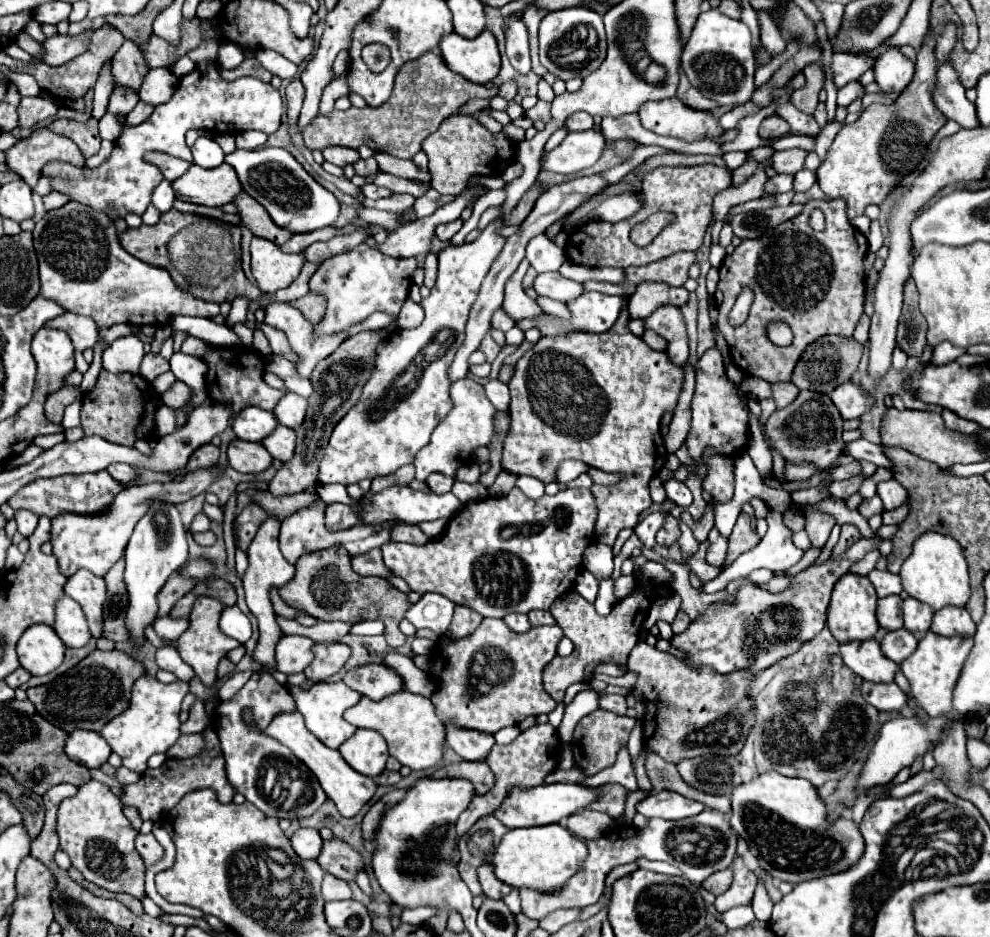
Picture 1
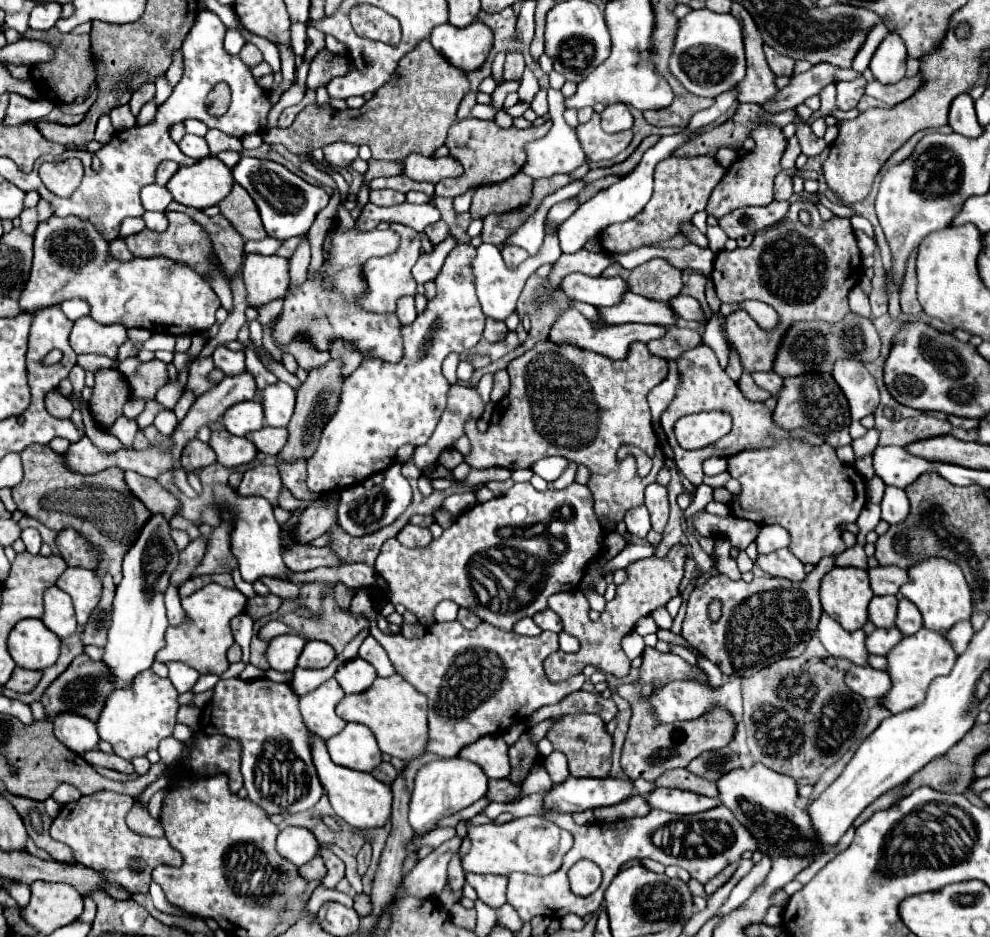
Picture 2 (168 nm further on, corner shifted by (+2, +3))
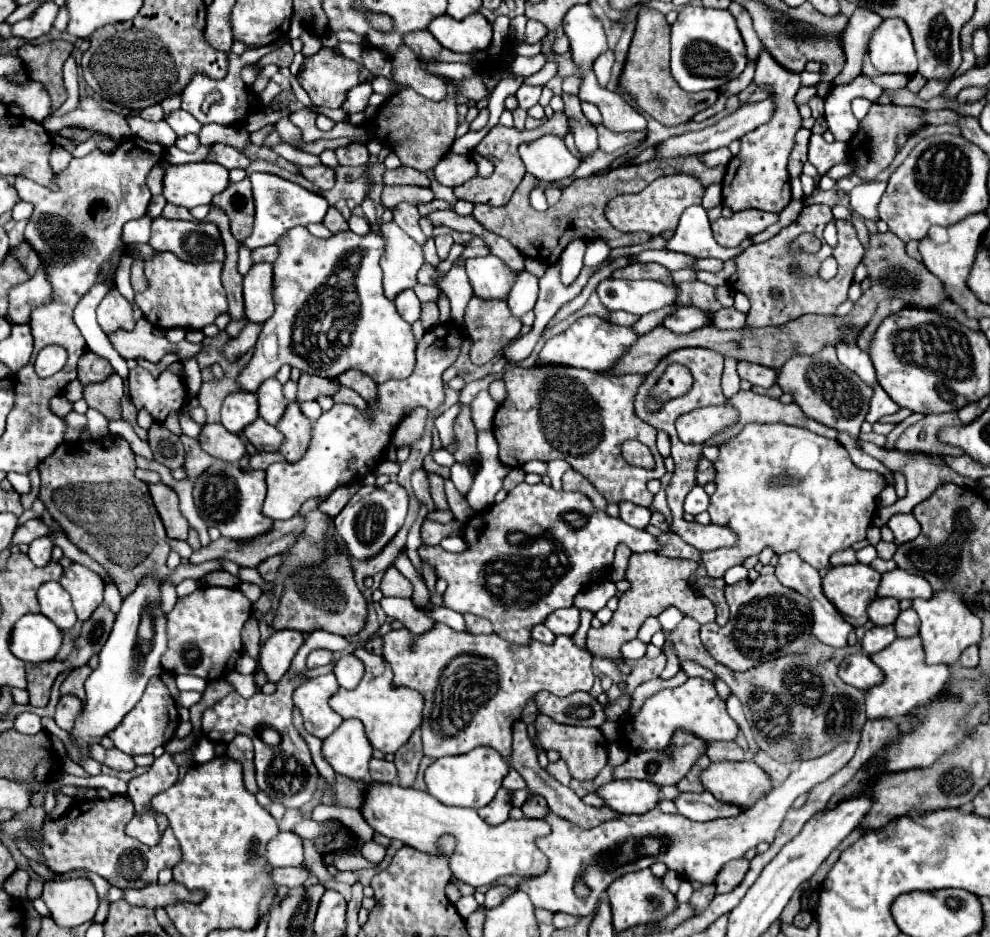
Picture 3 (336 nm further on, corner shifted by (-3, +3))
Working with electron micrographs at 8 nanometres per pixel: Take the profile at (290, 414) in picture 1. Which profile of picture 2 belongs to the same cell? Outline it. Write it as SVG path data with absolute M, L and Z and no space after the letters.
M277 381L275 385L267 385L265 389L261 389L259 395L267 425L287 427L295 409L295 391L287 383Z

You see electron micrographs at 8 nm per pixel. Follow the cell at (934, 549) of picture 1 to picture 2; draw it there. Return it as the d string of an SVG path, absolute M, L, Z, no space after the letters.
M933 557L923 561L921 565L915 565L915 569L909 571L909 577L911 583L903 585L901 595L921 611L925 629L945 635L955 623L971 619L971 591L963 577L963 571L955 563Z

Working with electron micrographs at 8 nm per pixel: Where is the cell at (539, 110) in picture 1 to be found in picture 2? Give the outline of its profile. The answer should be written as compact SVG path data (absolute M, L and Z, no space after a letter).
M541 89L541 91L535 95L535 99L533 99L533 103L531 103L531 109L533 109L537 115L547 115L547 91L545 91L545 89Z

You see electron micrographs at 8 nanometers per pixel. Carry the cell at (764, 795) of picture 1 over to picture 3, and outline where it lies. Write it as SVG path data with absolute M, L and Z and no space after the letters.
M722 761L722 763L710 763L708 769L702 771L700 775L702 785L718 799L730 805L740 805L740 809L750 809L760 797L764 797L764 793L770 793L774 787L772 777L754 761L742 761L742 763L730 763L730 761Z

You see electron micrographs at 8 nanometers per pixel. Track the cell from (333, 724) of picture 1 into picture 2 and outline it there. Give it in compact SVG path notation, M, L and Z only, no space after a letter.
M329 679L319 689L299 697L303 723L321 739L329 739L345 727L345 721L335 713L335 705L343 699L343 695L345 693L339 683L335 679Z

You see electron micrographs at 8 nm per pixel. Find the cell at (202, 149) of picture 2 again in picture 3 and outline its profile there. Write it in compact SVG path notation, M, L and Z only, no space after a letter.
M184 135L184 137L176 139L176 147L186 153L194 153L200 147L200 139L198 139L198 135Z

